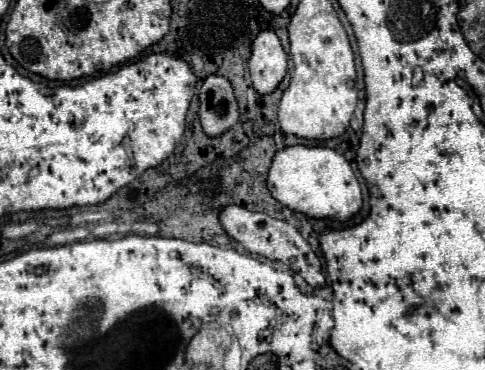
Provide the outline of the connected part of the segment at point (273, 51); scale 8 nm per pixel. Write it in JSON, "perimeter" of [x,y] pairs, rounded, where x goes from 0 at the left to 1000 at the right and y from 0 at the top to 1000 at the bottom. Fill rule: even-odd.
{"perimeter":[[[540,81],[524,103],[511,189],[532,254],[557,254],[581,222],[594,189],[594,151],[565,81]]]}

